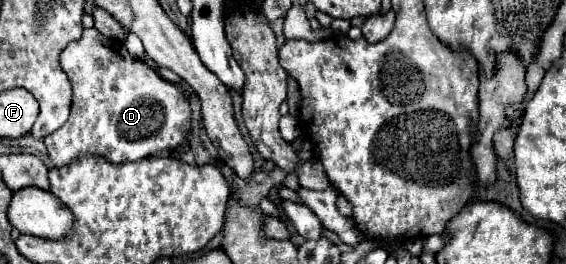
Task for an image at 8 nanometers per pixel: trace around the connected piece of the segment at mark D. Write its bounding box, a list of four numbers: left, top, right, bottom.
[44,28,192,166]

